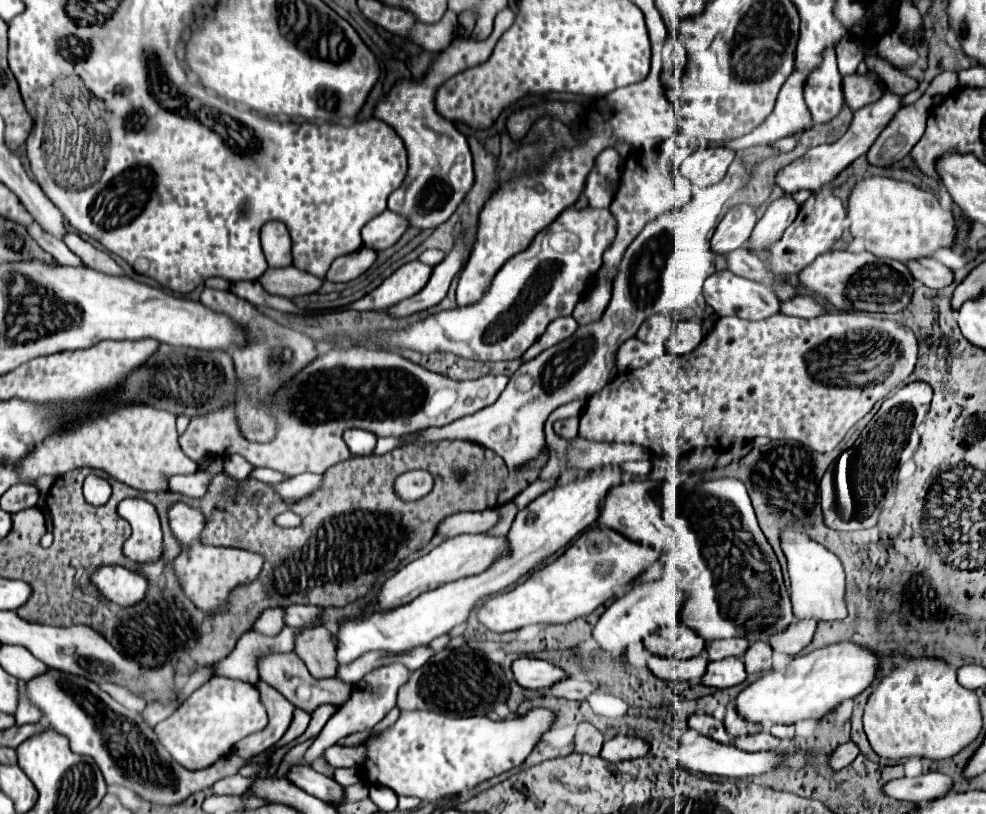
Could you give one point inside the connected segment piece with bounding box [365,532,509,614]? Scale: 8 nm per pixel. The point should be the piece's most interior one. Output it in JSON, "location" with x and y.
{"location":[465,555]}

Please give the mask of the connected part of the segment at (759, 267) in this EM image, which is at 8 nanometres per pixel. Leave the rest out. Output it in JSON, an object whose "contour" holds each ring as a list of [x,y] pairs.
{"contour":[[[737,248],[733,252],[725,254],[727,258],[727,268],[737,274],[737,276],[745,276],[751,280],[765,280],[771,282],[771,274],[765,272],[763,262],[759,256],[755,256],[751,250],[747,248]]]}

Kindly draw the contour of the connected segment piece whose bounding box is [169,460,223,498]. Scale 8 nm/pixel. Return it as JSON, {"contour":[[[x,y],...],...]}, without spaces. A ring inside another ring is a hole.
{"contour":[[[217,460],[217,464],[213,464],[213,468],[207,468],[205,472],[195,472],[189,476],[171,476],[169,478],[169,488],[175,492],[181,492],[185,496],[193,496],[193,498],[201,498],[205,494],[205,484],[209,484],[209,476],[215,472],[221,472],[223,468],[223,460]]]}

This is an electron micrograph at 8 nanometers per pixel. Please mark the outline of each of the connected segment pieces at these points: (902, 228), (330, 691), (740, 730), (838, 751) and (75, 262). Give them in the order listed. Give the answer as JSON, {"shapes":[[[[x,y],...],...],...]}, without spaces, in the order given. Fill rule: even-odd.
{"shapes":[[[[887,176],[861,178],[851,188],[847,210],[851,234],[865,240],[865,250],[899,262],[925,258],[939,248],[949,248],[957,232],[953,212],[945,210],[935,194],[921,190],[911,182],[893,180]]],[[[294,651],[290,653],[271,652],[271,654],[261,656],[257,660],[257,670],[259,670],[259,678],[263,682],[267,682],[275,690],[279,690],[291,704],[295,704],[307,712],[313,712],[319,704],[325,704],[325,702],[343,704],[351,694],[351,688],[345,688],[345,684],[341,684],[339,680],[333,680],[333,678],[317,680],[317,678],[313,678],[309,674],[305,662]]],[[[729,704],[727,716],[725,716],[725,730],[729,732],[731,738],[739,738],[739,736],[749,736],[749,734],[759,734],[759,732],[763,732],[763,726],[761,724],[749,724],[749,722],[741,720],[735,714],[733,704]]],[[[853,742],[841,744],[841,746],[837,746],[837,748],[831,752],[831,756],[829,756],[829,766],[831,766],[833,770],[841,770],[841,768],[845,768],[847,764],[851,764],[857,754],[859,754],[859,748],[857,748]]],[[[33,222],[29,228],[29,234],[37,240],[37,244],[41,244],[41,248],[45,248],[45,252],[51,252],[51,256],[63,264],[63,266],[73,266],[73,268],[79,268],[79,266],[85,266],[83,260],[79,256],[75,256],[67,246],[65,242],[61,240],[53,240],[53,236],[49,236],[47,232],[41,232],[41,226],[37,222]]]]}

